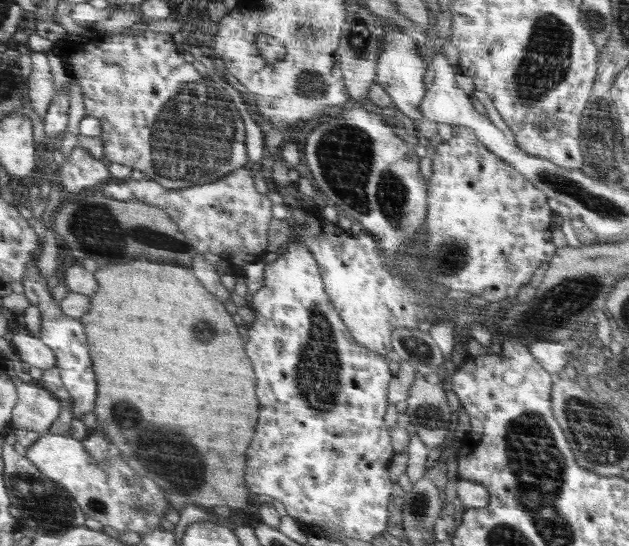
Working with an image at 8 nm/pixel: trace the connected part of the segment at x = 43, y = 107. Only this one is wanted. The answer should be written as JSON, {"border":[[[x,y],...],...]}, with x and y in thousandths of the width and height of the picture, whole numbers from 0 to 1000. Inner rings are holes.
{"border":[[[48,92],[48,97],[54,108],[54,132],[45,143],[48,181],[52,187],[54,203],[72,223],[73,209],[76,209],[81,190],[87,185],[86,176],[92,168],[84,115],[76,97],[54,95],[52,92]]]}

